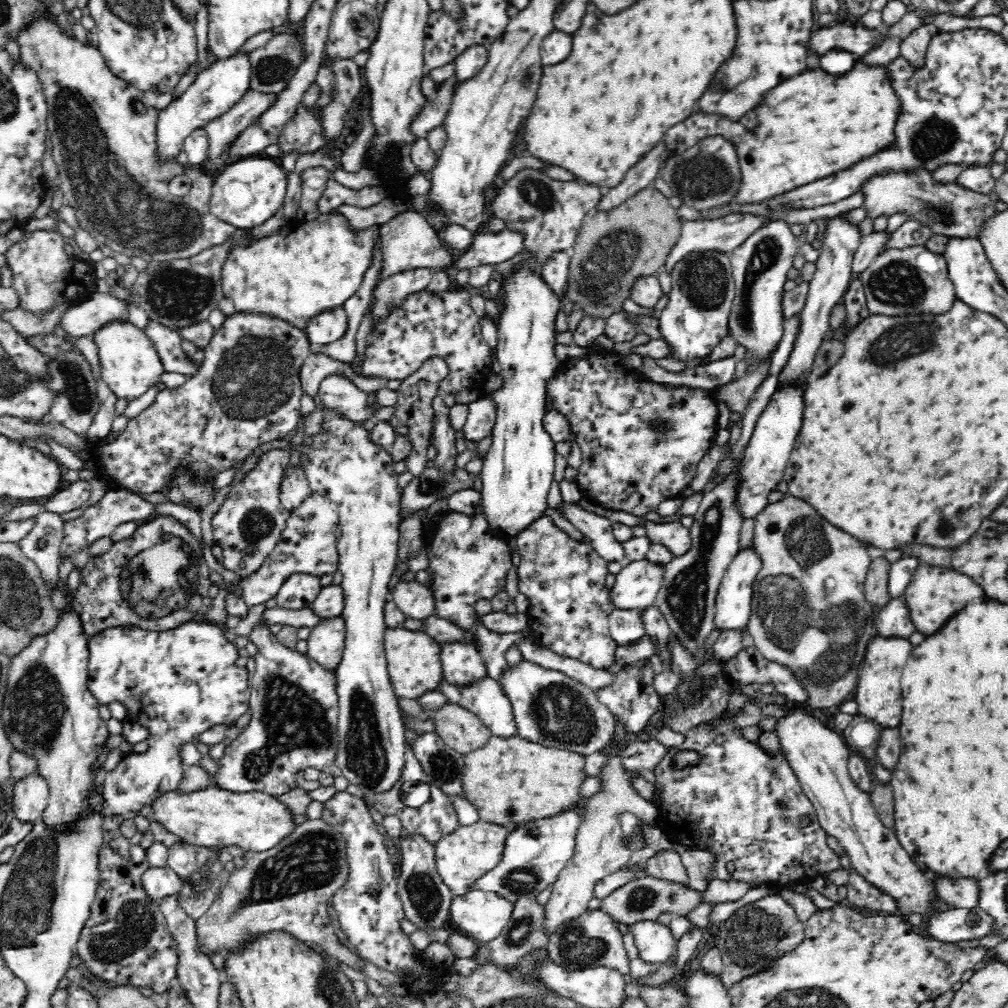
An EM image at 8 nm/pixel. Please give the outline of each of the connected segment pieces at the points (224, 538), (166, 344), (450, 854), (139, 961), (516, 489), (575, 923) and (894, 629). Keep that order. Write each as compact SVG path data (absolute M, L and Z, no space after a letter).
M268 451L255 470L230 492L226 502L212 514L213 538L222 548L226 570L232 570L238 576L249 575L260 566L279 541L291 514L291 511L284 508L280 498L288 474L289 460L287 452Z
M148 319L144 333L155 345L165 372L180 372L187 377L196 372L197 366L182 352L183 339L178 330L165 326L159 320Z
M481 817L472 824L459 825L452 832L445 834L436 843L436 857L438 857L438 870L440 875L452 887L456 895L468 892L468 883L494 868L502 858L508 834L513 825L487 822Z
M110 812L104 818L106 842L102 843L102 850L100 850L100 882L92 904L92 914L85 922L75 946L75 957L78 957L80 965L93 978L137 988L148 986L154 992L161 993L172 986L177 976L177 965L180 961L178 941L171 931L171 926L168 925L164 911L160 909L159 902L154 902L144 889L142 877L151 867L148 861L148 849L126 840L120 830L122 818L120 816L114 818L114 815L114 812Z
M510 274L503 282L506 300L502 303L501 313L495 318L498 329L498 346L496 356L499 360L502 375L506 379L506 388L494 391L498 401L498 418L491 433L492 444L483 459L480 480L482 488L481 508L488 528L497 538L515 539L534 525L539 518L548 515L548 494L554 476L555 443L545 433L541 418L546 413L546 402L543 380L549 377L559 366L554 355L556 340L554 339L554 322L556 322L557 304L555 294L546 282L532 275Z
M586 907L579 915L560 921L545 944L548 957L567 969L609 966L622 974L629 972L629 959L615 920L602 909Z
M906 596L890 599L883 609L876 612L874 626L882 635L900 634L910 636L916 632L916 626L910 616L910 604Z

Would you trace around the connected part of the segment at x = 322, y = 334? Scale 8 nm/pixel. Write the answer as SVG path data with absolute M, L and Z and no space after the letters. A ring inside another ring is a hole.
M343 308L320 314L308 328L307 338L320 345L332 345L342 340L349 330L349 317Z

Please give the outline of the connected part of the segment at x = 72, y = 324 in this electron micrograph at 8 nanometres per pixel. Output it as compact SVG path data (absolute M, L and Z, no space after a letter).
M95 291L91 298L80 300L65 310L61 314L59 326L64 335L80 338L92 335L94 330L114 317L126 317L124 301Z

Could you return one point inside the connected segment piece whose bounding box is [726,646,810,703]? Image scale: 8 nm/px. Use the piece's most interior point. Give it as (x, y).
(749, 666)

